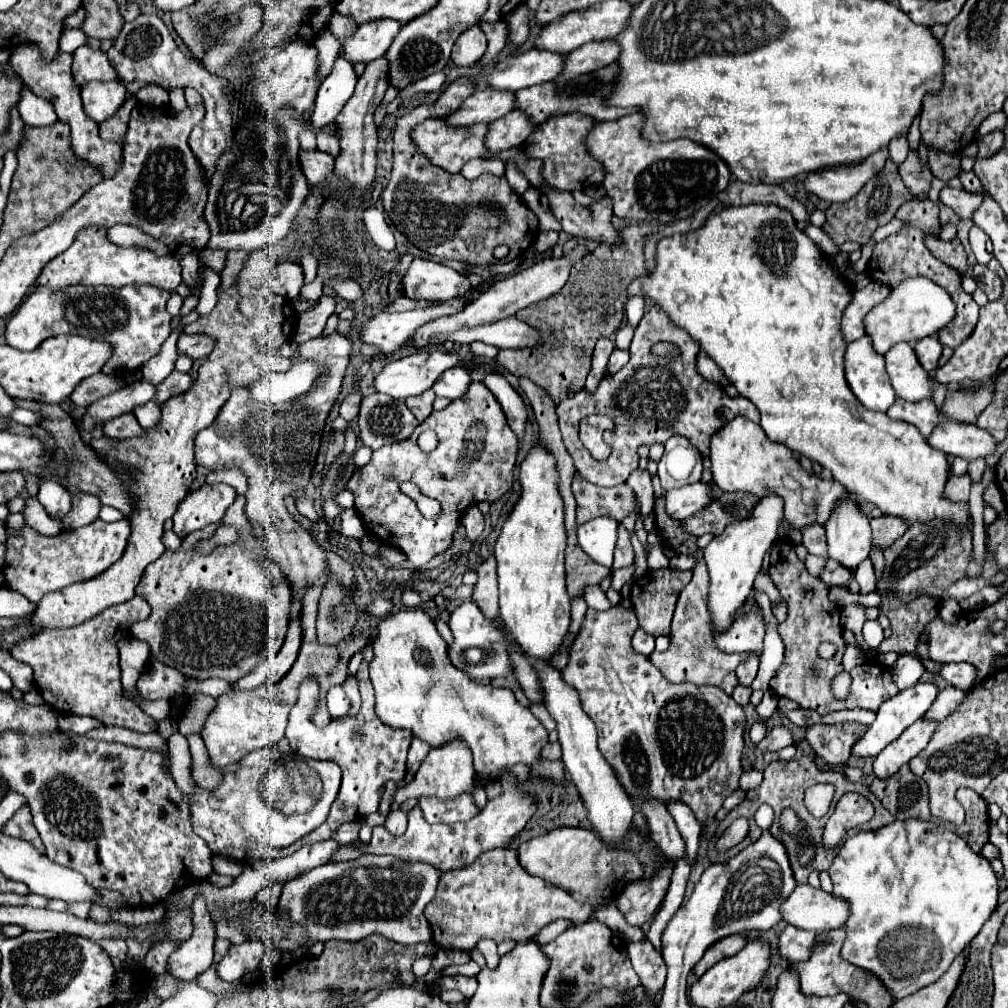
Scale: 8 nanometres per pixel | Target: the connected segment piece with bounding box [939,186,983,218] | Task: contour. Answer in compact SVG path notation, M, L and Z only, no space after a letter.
M945 186L939 192L939 202L943 202L949 208L953 208L961 218L971 218L973 210L979 208L981 200L983 200L981 194L967 194L965 190L949 188L949 186Z

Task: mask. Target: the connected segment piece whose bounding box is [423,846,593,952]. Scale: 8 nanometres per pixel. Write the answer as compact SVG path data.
M495 848L483 852L471 866L449 870L441 876L435 898L423 910L437 948L455 948L471 952L479 940L529 940L543 926L555 920L571 920L583 924L593 920L587 904L575 902L563 888L527 874L517 858L517 848Z

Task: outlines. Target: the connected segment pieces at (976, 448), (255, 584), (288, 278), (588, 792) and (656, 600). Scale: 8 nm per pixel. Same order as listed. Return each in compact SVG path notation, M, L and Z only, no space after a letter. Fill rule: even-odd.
M941 420L935 430L927 436L927 444L949 456L959 456L965 460L985 458L995 450L995 440L981 430L977 424L959 424Z
M237 496L235 502L227 508L223 522L235 526L241 532L241 540L231 546L215 546L209 554L201 554L195 550L195 546L201 540L207 540L215 534L217 524L205 526L203 530L191 532L185 536L181 542L179 550L169 552L165 550L161 558L151 562L143 576L139 586L135 588L135 594L141 596L143 600L149 602L151 606L151 616L145 622L137 622L131 628L133 638L147 642L151 648L151 656L175 670L179 670L185 676L191 678L225 678L229 682L235 682L249 674L259 662L265 660L267 656L267 642L273 640L275 652L283 646L287 626L289 626L289 608L291 608L291 598L293 590L283 576L279 564L263 562L267 560L267 550L263 540L255 538L249 520L245 518L245 496Z
M277 264L273 268L273 278L271 278L271 288L275 294L283 298L295 298L299 296L299 290L303 286L303 268L295 264Z
M527 658L533 666L539 666L539 678L543 678L543 690L547 694L547 712L555 718L557 722L557 732L559 732L559 742L563 750L563 762L565 768L569 770L583 802L587 808L587 818L591 820L593 828L597 834L605 840L607 846L615 846L625 840L629 834L629 826L633 822L633 806L631 800L627 798L627 792L615 778L615 772L607 764L607 760L599 754L597 748L597 730L595 724L587 714L583 714L579 706L579 694L563 682L561 672L555 670L549 662L539 662L537 658Z
M665 568L665 570L647 570L647 574L633 580L629 598L631 598L631 604L635 608L639 626L647 634L651 634L651 636L669 636L669 626L671 626L671 618L673 618L677 598L681 594L681 590L691 582L691 576L693 576L691 572Z

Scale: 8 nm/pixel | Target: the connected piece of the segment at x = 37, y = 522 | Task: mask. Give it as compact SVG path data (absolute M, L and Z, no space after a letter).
M37 498L25 500L23 516L25 516L25 524L41 536L55 536L63 530L63 522L55 522L53 518L49 518L47 512L43 510L43 506L37 502Z

